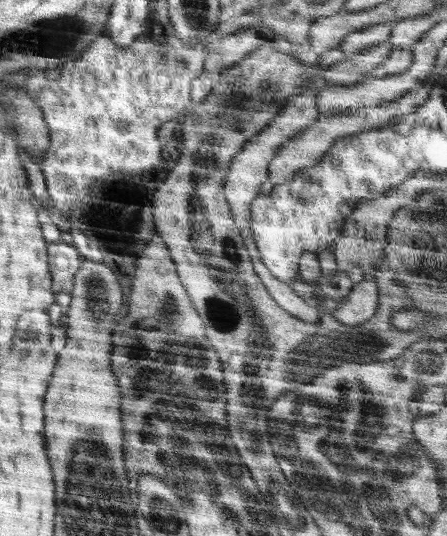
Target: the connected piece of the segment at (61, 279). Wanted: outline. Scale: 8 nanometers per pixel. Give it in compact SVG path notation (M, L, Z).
M67 237L60 242L48 242L48 260L53 260L52 284L57 284L57 304L66 308L72 299L74 276L83 256Z

